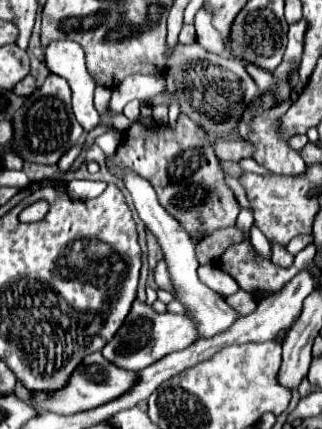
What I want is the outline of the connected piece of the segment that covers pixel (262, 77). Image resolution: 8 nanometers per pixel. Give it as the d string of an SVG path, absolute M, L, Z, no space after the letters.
M245 63L245 69L249 69L249 75L257 81L259 93L263 93L265 89L269 89L269 87L273 85L273 75L271 75L271 71L263 71L263 69L259 69L259 67L255 67L255 65L249 65L249 63Z

